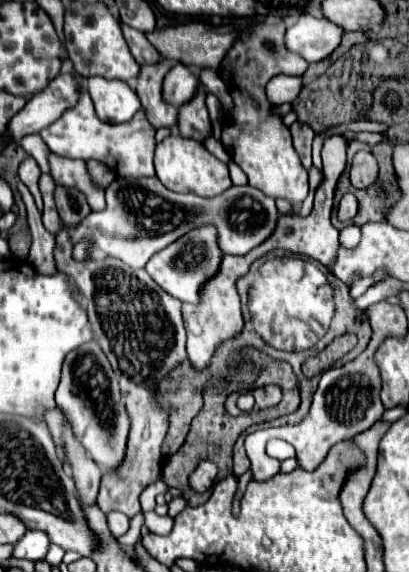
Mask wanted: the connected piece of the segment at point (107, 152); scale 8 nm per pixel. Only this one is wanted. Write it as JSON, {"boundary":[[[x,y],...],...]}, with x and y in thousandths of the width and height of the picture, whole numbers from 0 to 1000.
{"boundary":[[[178,124],[178,135],[198,142],[198,177],[178,191],[164,191],[154,205],[144,205],[130,219],[110,222],[95,236],[120,253],[120,260],[149,274],[169,278],[232,278],[242,285],[257,285],[281,302],[291,299],[291,309],[374,309],[374,260],[379,260],[379,226],[364,219],[350,194],[330,198],[320,212],[306,215],[252,215],[227,191],[227,177],[213,163],[208,138],[193,135]]]}

